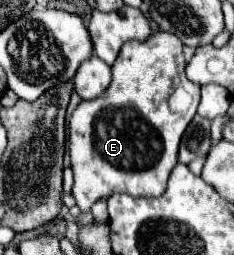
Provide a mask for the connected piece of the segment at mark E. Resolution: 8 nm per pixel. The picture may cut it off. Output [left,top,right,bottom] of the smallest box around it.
[70,32,200,212]

